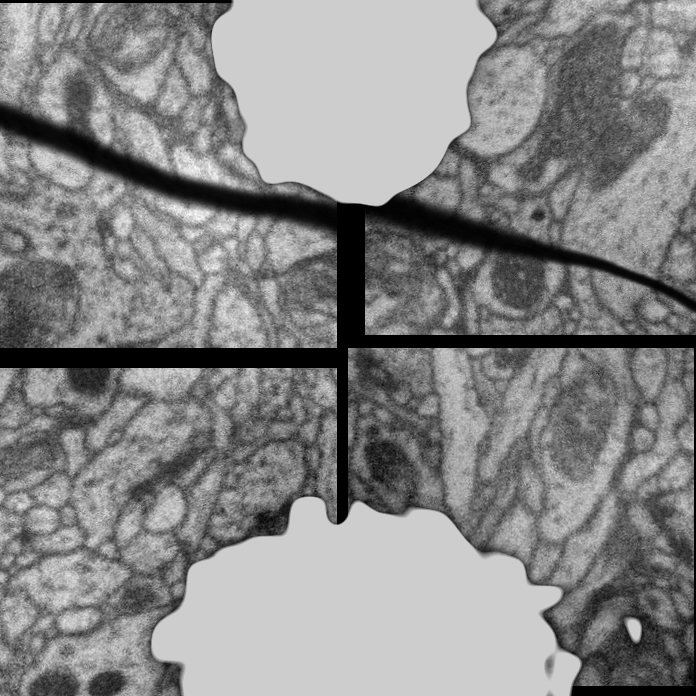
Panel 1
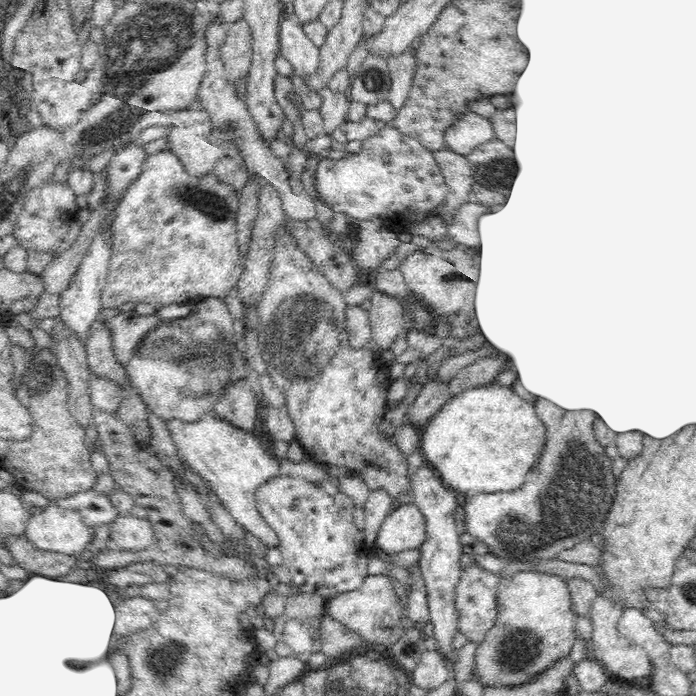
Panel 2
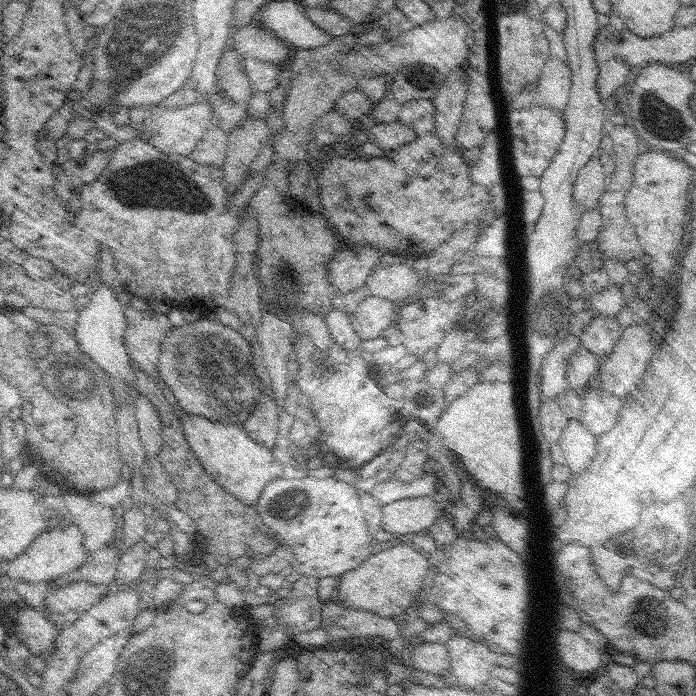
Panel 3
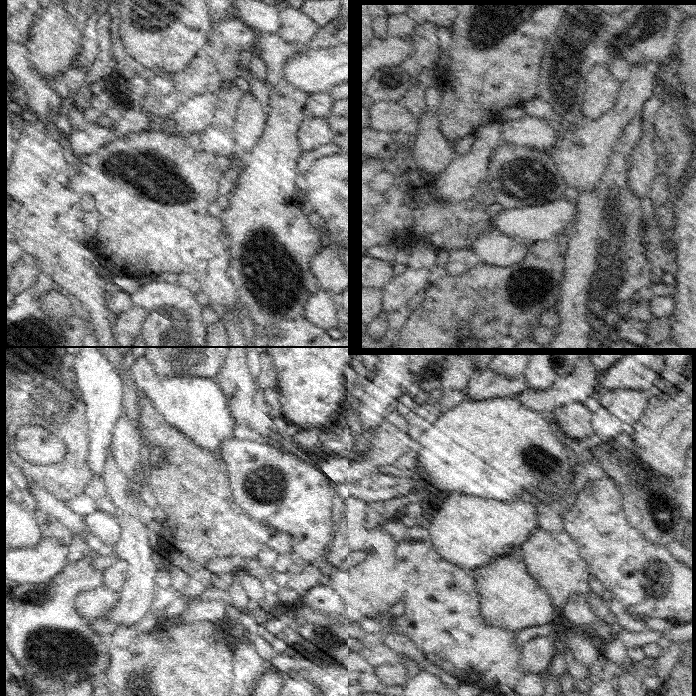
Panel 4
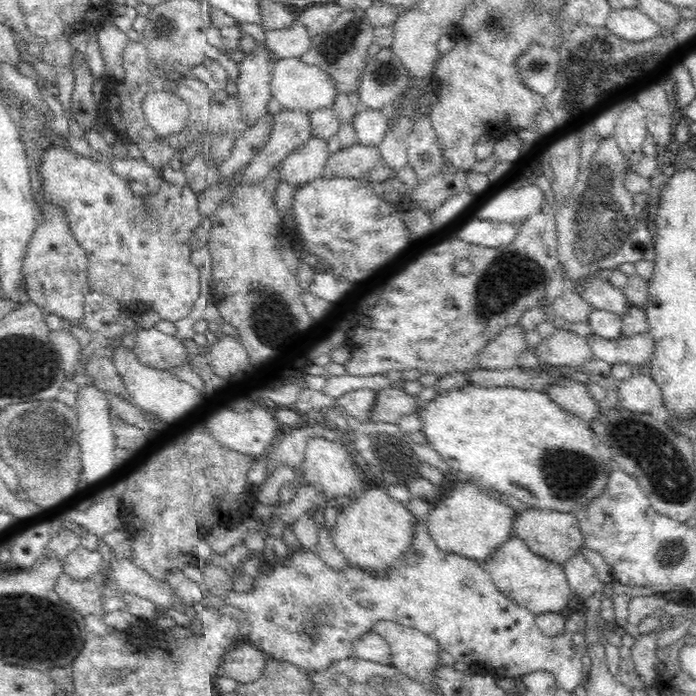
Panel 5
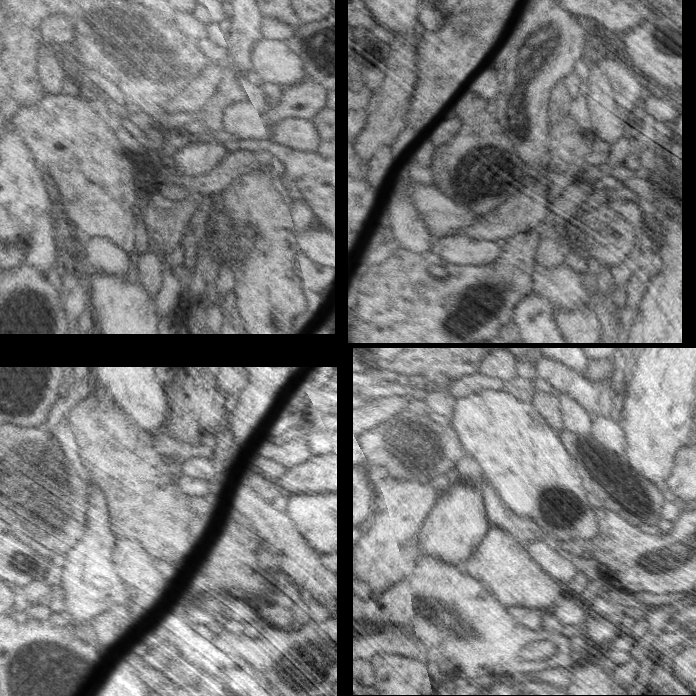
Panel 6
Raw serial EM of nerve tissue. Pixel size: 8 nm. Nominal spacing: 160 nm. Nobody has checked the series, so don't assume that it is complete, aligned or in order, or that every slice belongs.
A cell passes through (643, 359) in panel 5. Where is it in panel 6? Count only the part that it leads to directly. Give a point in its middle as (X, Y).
(535, 321)

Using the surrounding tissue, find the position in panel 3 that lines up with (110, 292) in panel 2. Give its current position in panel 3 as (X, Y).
(128, 288)

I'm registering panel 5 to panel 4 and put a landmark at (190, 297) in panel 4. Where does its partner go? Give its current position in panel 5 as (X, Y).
(196, 346)

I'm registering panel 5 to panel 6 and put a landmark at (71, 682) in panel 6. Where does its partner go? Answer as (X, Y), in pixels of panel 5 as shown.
(40, 632)

